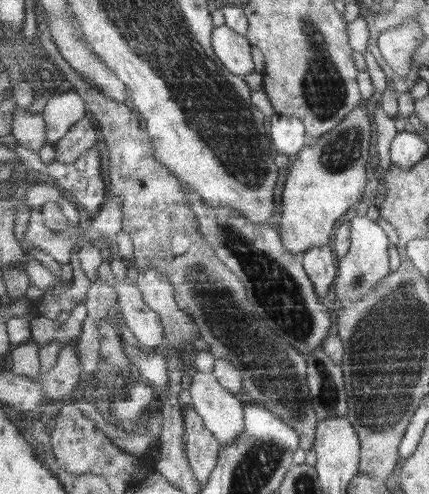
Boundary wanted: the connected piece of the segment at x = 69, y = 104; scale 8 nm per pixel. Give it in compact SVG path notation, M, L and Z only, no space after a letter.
M75 90L51 96L43 112L48 143L53 146L88 115L85 100Z

